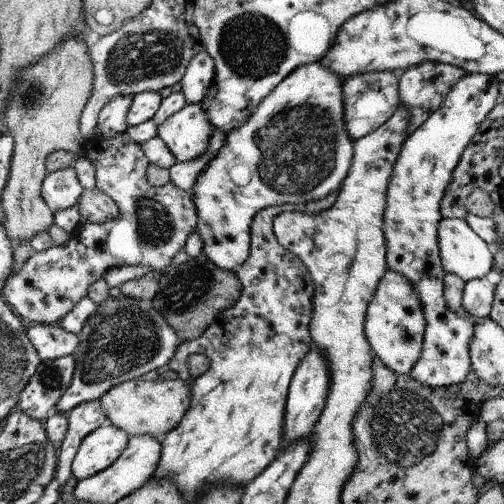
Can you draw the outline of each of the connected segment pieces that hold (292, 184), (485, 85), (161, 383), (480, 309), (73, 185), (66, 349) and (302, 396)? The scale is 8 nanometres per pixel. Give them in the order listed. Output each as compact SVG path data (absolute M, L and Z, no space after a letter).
M318 61L314 62L314 64L300 66L300 68L297 68L292 74L283 78L282 82L266 96L260 106L257 107L257 110L250 115L250 118L246 120L246 124L243 124L240 128L234 128L233 131L226 134L226 142L224 142L220 150L218 150L216 156L208 162L208 166L200 172L199 178L196 178L196 182L194 182L192 188L190 188L193 200L196 202L198 209L198 232L196 232L196 234L202 238L202 250L210 259L210 262L222 270L235 272L252 254L252 224L258 212L270 206L280 204L306 204L314 200L322 200L322 198L326 198L328 194L339 190L341 184L348 178L349 170L352 166L354 152L353 141L348 131L348 126L345 124L344 84L337 73L332 72L332 70L326 68L326 66L322 66L320 61Z
M466 73L454 84L454 88L448 92L448 96L442 102L442 106L431 113L428 120L421 124L406 139L400 158L393 168L393 176L389 180L388 206L385 210L385 239L388 241L388 268L401 273L413 283L418 296L421 297L422 308L425 311L425 320L428 326L425 328L424 350L416 366L409 372L414 380L430 388L448 388L453 384L462 384L466 376L473 370L471 348L477 332L477 324L469 318L459 316L452 308L445 296L445 269L441 264L440 228L441 200L453 180L453 172L456 170L465 148L472 142L474 135L485 122L489 112L497 106L498 82L494 76L486 73Z
M159 376L152 381L136 378L118 384L100 401L105 407L108 424L121 428L130 438L150 435L160 440L181 423L190 408L192 394L190 384L185 380L166 380Z
M486 276L468 280L463 288L462 308L476 318L488 316L492 311L496 291L497 285L492 284Z
M73 166L48 173L41 188L42 196L54 214L77 206L83 190Z
M36 324L29 330L29 337L42 361L56 360L74 354L80 344L79 335L64 330L59 324Z
M312 342L309 354L300 361L298 368L295 370L292 385L289 389L288 406L290 406L290 412L286 412L286 440L288 440L288 444L292 444L292 440L298 444L300 438L308 438L311 435L318 419L321 418L322 411L325 410L325 404L328 402L331 390L332 369L329 367L329 359L318 348L314 347Z

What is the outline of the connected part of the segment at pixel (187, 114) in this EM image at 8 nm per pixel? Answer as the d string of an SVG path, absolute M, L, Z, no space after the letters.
M188 104L157 126L157 135L172 152L176 163L196 160L209 150L213 124L201 104Z

